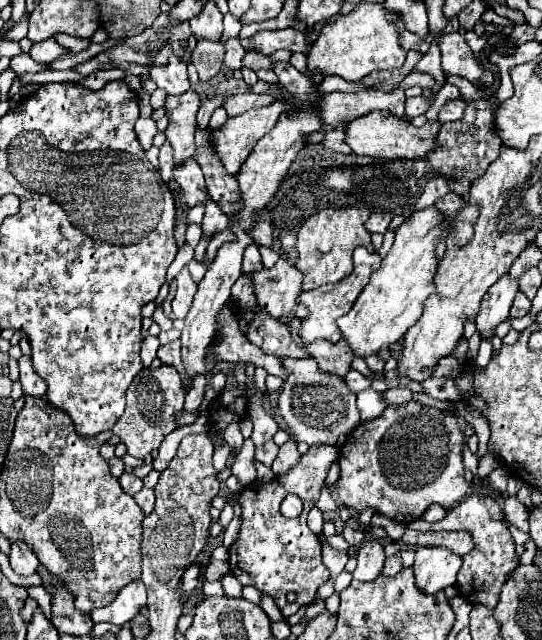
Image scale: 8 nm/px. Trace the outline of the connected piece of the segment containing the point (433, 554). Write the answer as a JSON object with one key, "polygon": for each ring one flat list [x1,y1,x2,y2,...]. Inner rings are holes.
{"polygon":[[417,548,415,550,415,582,425,594,435,594,457,582,463,560,449,548]]}

